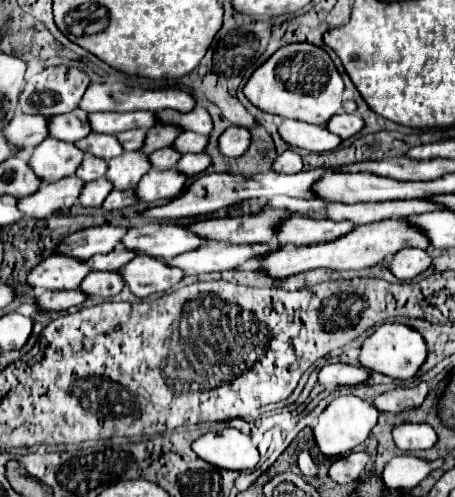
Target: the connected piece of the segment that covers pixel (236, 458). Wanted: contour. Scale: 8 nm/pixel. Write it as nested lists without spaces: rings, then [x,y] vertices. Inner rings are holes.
[[[222,429],[206,433],[192,443],[192,451],[212,463],[214,467],[230,471],[254,469],[258,463],[258,449],[252,439],[238,429]]]

